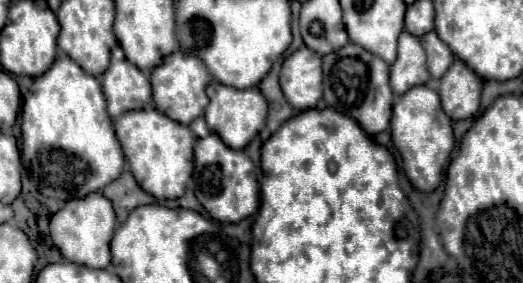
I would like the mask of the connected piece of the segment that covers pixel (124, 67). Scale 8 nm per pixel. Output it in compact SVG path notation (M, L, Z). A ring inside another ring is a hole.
M120 46L112 48L112 60L102 74L102 92L106 96L108 114L118 118L122 112L142 108L152 98L148 74L138 70L124 58Z

